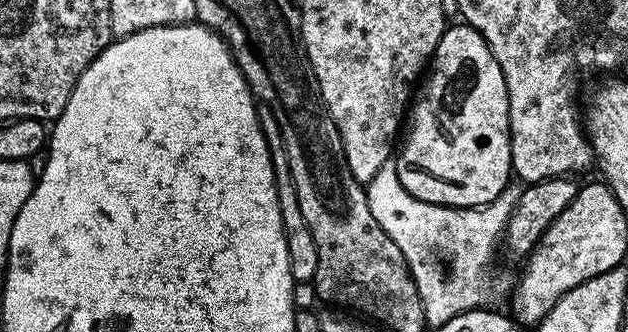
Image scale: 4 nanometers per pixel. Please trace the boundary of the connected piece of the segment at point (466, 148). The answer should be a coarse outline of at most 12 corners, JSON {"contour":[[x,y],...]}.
{"contour":[[446,28],[395,164],[415,199],[510,184],[509,96],[483,35]]}

